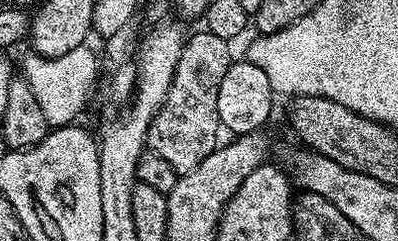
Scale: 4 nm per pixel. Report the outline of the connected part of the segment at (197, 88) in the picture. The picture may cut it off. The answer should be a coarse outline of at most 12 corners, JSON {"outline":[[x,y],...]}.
{"outline":[[191,34],[147,148],[178,175],[218,148],[230,42]]}

